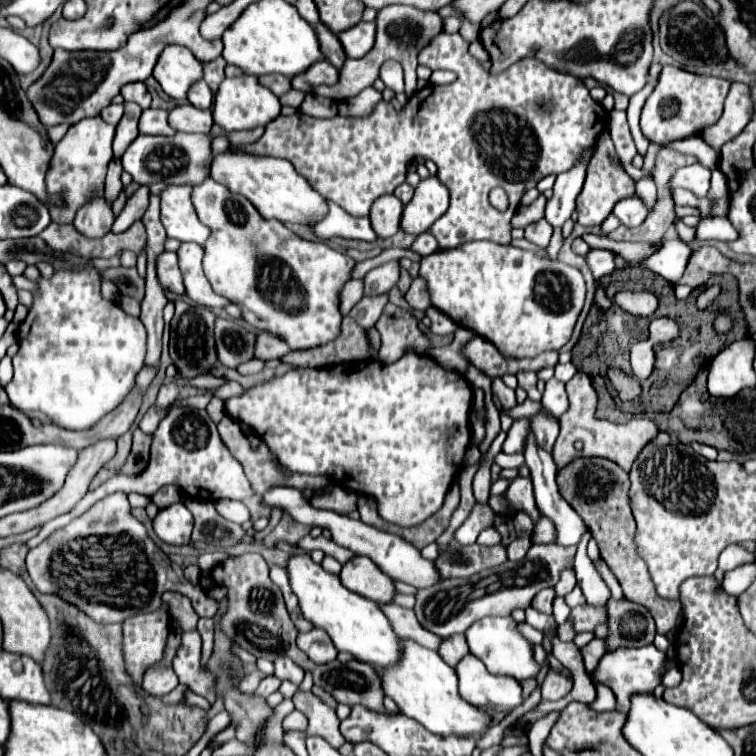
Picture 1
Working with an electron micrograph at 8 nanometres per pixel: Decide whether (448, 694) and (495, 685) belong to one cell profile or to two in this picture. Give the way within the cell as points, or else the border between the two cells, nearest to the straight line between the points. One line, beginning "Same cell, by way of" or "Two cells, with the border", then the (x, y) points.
Two cells, with the border (455, 669), (455, 672), (458, 676), (458, 689), (460, 697), (463, 698), (463, 700), (469, 702), (469, 704), (472, 704), (476, 707), (480, 707)

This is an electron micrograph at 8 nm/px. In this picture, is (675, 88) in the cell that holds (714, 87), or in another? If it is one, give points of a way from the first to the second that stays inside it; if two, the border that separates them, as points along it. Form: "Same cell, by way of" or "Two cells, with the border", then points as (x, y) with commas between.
Same cell, by way of (694, 91)

